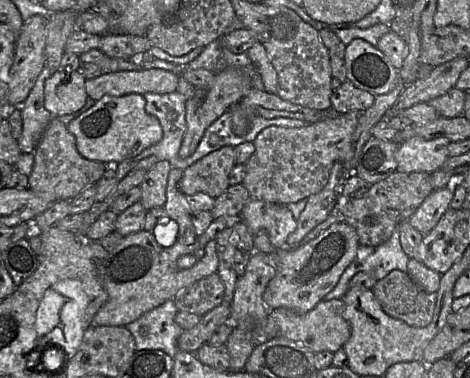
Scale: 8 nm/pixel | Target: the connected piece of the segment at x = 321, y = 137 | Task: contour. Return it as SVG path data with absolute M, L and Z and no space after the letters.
M361 112L344 114L328 113L328 117L309 123L304 127L269 126L264 128L253 141L255 151L245 163L246 175L242 184L251 198L270 203L286 205L296 203L320 192L327 184L333 165L336 162L351 161L352 138Z

